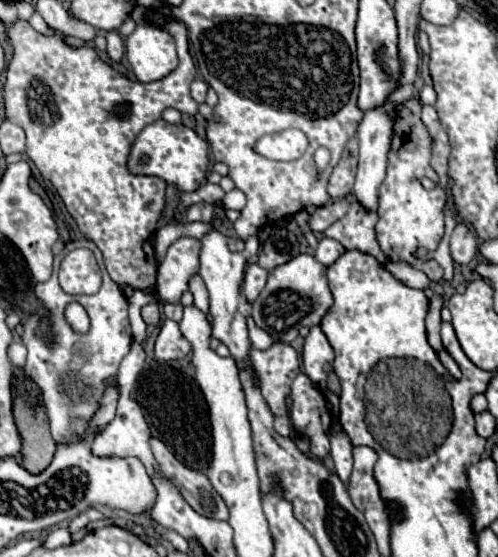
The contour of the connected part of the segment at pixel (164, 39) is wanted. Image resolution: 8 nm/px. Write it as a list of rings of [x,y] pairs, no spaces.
[[[155,25],[137,27],[127,37],[127,59],[141,83],[163,79],[177,67],[175,39]]]

